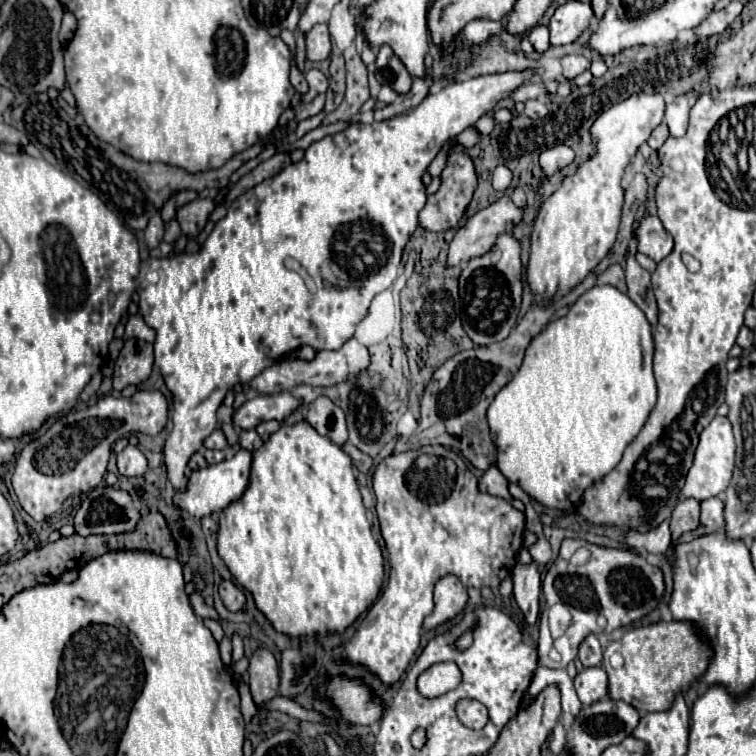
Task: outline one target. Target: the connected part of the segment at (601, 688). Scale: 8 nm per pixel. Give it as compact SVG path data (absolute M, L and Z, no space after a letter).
M585 668L575 678L575 690L583 706L599 702L609 694L609 680L603 668Z

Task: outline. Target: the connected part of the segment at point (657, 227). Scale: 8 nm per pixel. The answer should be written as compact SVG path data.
M645 214L639 220L639 226L635 228L635 238L637 238L637 250L659 262L673 250L673 238L667 234L663 228L661 220L657 216Z

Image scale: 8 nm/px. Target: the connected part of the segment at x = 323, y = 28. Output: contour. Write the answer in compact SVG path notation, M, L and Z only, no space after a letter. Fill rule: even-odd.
M317 24L309 32L305 32L305 48L307 48L307 60L311 60L311 62L329 58L331 38L329 38L327 24Z

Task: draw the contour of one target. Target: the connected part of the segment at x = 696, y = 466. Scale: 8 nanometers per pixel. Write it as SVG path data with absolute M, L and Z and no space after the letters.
M715 416L699 436L699 446L695 450L695 462L687 474L687 482L685 482L681 500L693 496L701 502L711 496L723 494L725 488L729 486L731 474L733 474L733 464L735 464L735 440L733 440L731 424L725 416Z

